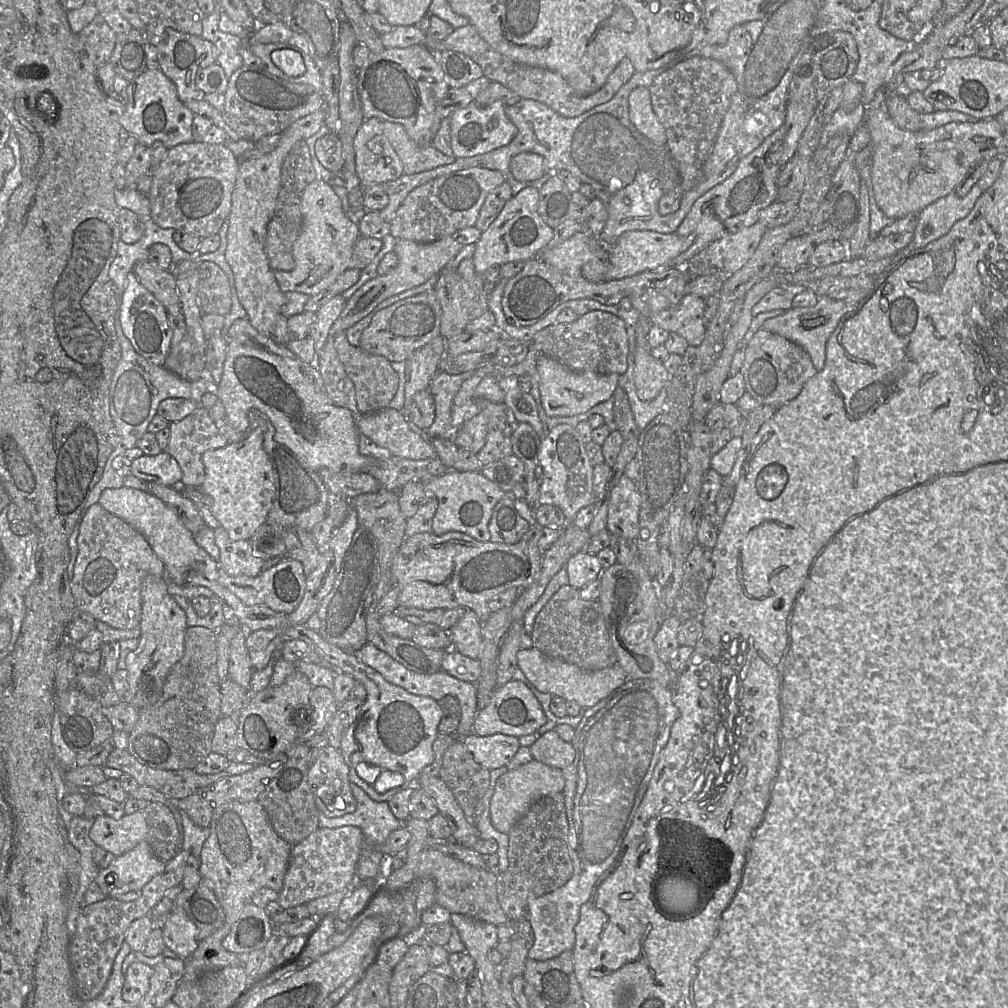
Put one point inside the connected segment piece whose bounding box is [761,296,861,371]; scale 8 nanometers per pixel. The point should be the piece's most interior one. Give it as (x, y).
(810, 327)

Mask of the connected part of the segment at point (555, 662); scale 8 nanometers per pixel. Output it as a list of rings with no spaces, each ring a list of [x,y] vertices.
[[[535,647],[520,649],[517,652],[517,664],[537,690],[560,696],[566,701],[575,701],[583,709],[596,705],[627,680],[627,674],[618,663],[601,670],[585,671],[574,664],[549,657]]]

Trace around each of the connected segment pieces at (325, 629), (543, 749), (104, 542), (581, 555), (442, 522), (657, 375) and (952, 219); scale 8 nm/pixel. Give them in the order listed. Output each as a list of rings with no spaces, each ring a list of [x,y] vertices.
[[[359,526],[344,555],[338,575],[330,593],[318,605],[320,636],[328,643],[346,652],[354,652],[363,647],[367,640],[366,612],[379,582],[379,546],[372,532]]]
[[[555,730],[541,735],[529,748],[534,760],[560,770],[575,759],[575,749],[571,742],[562,740]]]
[[[98,501],[84,513],[77,546],[78,554],[71,579],[71,591],[77,609],[115,629],[139,627],[143,579],[148,575],[165,577],[166,574],[164,564],[146,538],[124,519],[107,511]]]
[[[581,551],[572,556],[566,563],[569,585],[576,589],[588,585],[603,572],[603,567],[597,555],[590,554],[586,551]]]
[[[447,470],[429,478],[424,483],[424,492],[429,498],[436,498],[438,506],[432,521],[432,532],[443,535],[447,532],[461,532],[472,538],[490,541],[488,529],[495,505],[505,496],[495,483],[487,479],[481,472]]]
[[[636,343],[634,351],[634,379],[637,395],[642,401],[652,401],[670,381],[670,375],[663,363],[654,358],[651,354],[652,348],[643,348]]]
[[[976,183],[964,197],[959,197],[952,191],[922,209],[917,214],[912,241],[893,256],[893,265],[912,251],[947,234],[958,220],[970,213],[982,193],[982,189]]]

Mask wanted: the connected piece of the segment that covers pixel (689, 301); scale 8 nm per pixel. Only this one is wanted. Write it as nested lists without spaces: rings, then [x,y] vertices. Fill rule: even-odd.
[[[687,294],[679,304],[653,314],[652,323],[682,336],[690,346],[698,346],[706,333],[705,301],[698,295]]]

